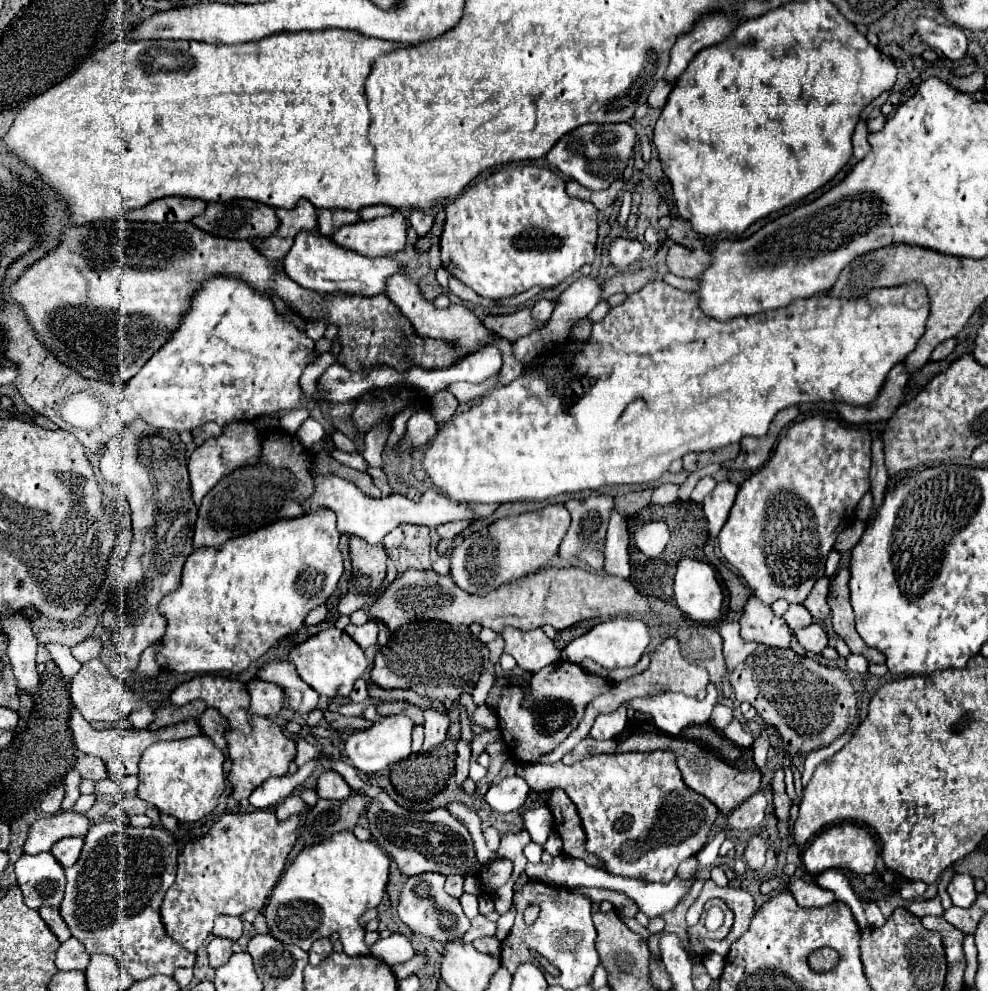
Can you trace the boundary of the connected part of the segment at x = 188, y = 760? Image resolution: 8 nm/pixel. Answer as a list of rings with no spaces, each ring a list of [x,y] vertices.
[[[206,734],[176,742],[152,744],[140,760],[138,796],[154,804],[162,814],[176,816],[182,822],[196,822],[216,808],[224,792],[224,754]]]

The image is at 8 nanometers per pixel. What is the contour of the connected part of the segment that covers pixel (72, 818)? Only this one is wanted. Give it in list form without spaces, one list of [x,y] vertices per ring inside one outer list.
[[[74,810],[58,812],[52,816],[46,816],[46,820],[36,820],[28,832],[28,840],[24,844],[26,854],[38,854],[48,852],[52,844],[56,844],[60,838],[66,836],[86,836],[86,816],[78,814]]]

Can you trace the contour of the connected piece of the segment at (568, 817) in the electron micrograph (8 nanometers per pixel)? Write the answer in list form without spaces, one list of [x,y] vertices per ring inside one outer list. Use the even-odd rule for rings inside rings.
[[[560,788],[550,792],[546,806],[550,808],[550,812],[554,816],[554,830],[564,840],[564,854],[568,854],[572,858],[580,858],[590,866],[600,866],[600,860],[594,854],[586,852],[586,848],[584,848],[586,834],[580,826],[578,810],[572,804],[572,800],[566,796],[566,792],[560,790]]]

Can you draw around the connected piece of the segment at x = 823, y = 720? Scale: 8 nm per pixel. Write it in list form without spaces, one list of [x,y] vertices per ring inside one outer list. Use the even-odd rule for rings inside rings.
[[[760,646],[758,654],[748,656],[742,664],[736,666],[732,674],[732,688],[736,702],[750,702],[750,706],[756,708],[764,724],[776,728],[778,736],[784,742],[784,752],[790,756],[808,754],[812,750],[828,746],[838,736],[842,736],[856,718],[856,690],[848,672],[840,668],[830,668],[808,656],[798,656],[792,648]]]

